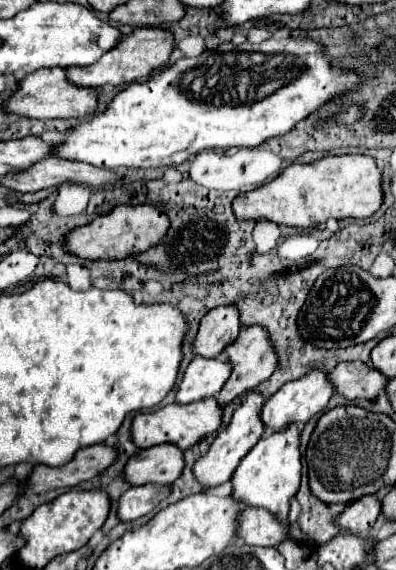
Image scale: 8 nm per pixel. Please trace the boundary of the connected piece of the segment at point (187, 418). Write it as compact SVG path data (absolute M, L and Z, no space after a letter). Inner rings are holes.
M214 397L194 401L194 403L188 403L188 405L170 403L166 407L150 411L150 413L138 413L132 421L130 437L132 437L132 441L138 449L148 449L148 447L154 447L154 445L172 443L176 447L182 447L182 451L184 451L184 449L196 445L206 435L214 433L218 429L220 421L222 421L222 409L218 407Z

